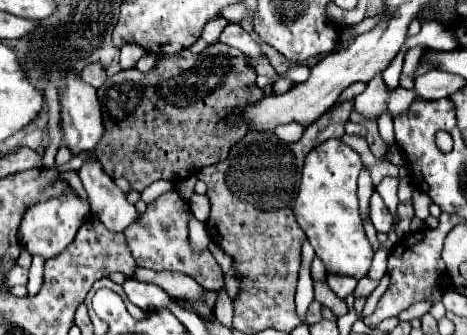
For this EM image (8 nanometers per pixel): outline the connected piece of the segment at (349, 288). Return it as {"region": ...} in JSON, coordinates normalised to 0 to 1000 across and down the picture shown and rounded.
{"region":[[[702,821],[702,851],[707,851],[707,863],[711,863],[728,893],[741,893],[745,881],[758,875],[762,839],[758,839],[754,827],[719,827],[719,821]]]}

